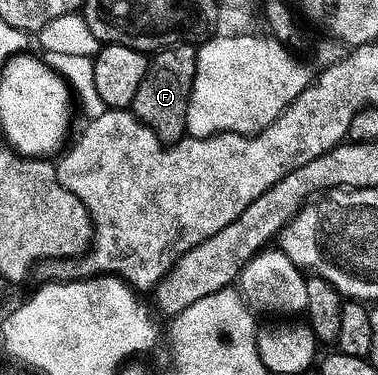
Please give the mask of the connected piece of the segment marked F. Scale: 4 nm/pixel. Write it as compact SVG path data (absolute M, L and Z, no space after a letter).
M177 45L153 54L148 75L144 75L140 91L136 91L132 112L168 147L187 136L190 96L194 90L197 74L198 49L192 45Z

